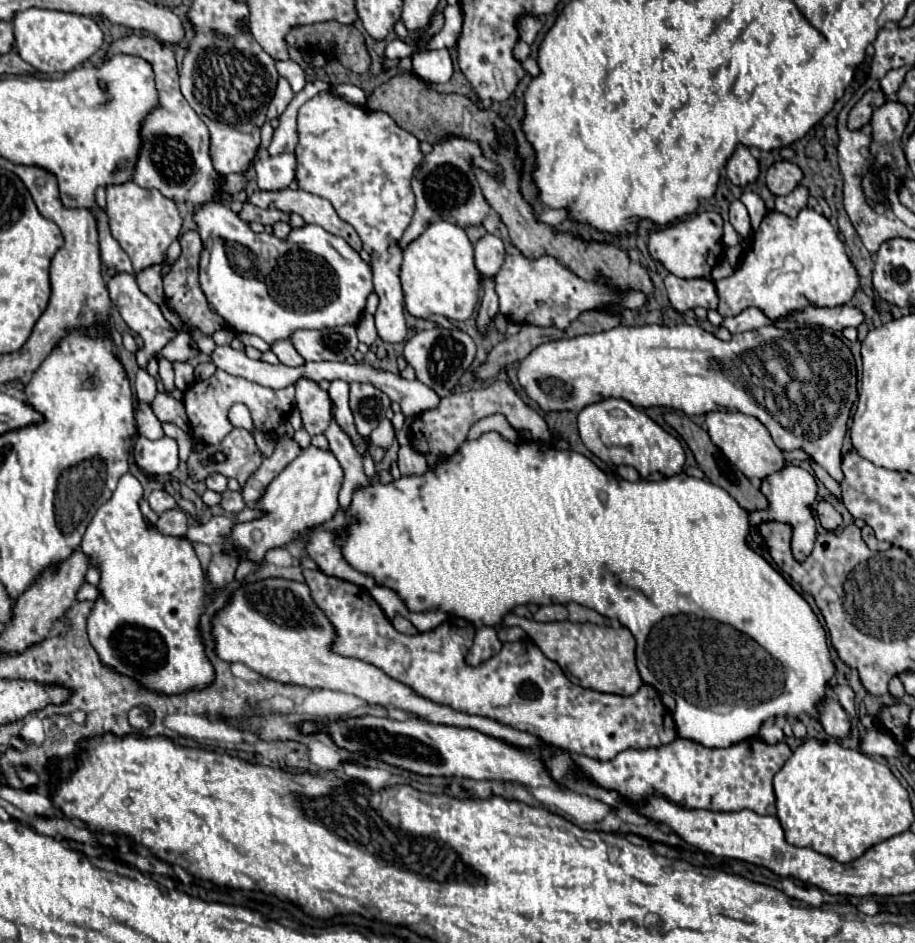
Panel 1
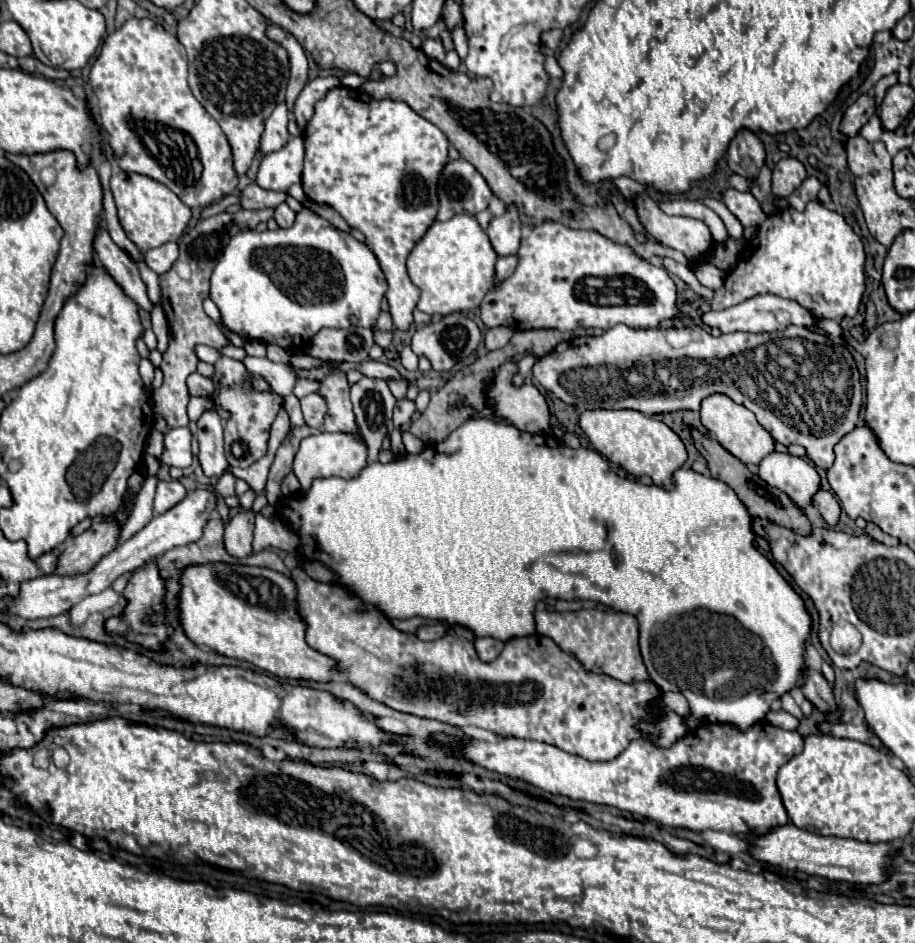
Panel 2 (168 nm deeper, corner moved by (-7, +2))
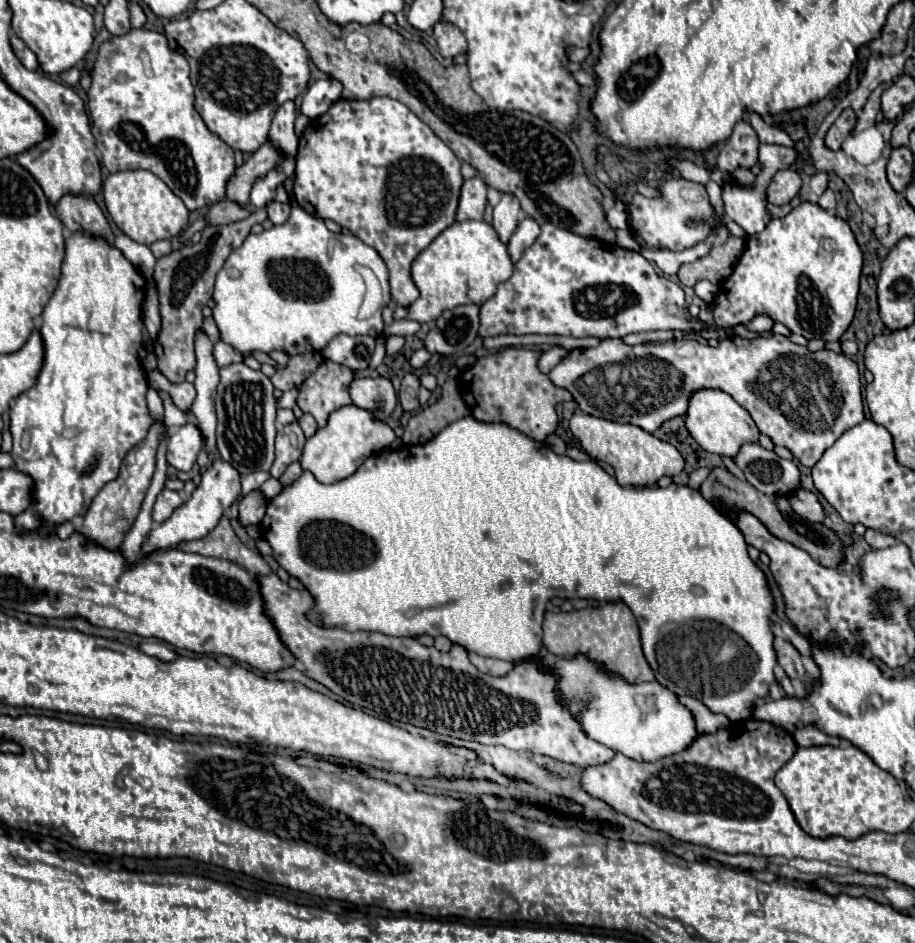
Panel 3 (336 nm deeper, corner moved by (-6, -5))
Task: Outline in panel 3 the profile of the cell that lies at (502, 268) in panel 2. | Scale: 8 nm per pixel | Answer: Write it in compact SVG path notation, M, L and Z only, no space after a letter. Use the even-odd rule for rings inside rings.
M525 216L525 218L519 222L515 234L513 234L511 240L509 240L509 254L511 254L513 262L517 262L517 260L521 258L521 252L523 252L525 248L529 248L529 246L537 240L539 232L541 232L541 230L539 230L539 224L537 224L533 218Z

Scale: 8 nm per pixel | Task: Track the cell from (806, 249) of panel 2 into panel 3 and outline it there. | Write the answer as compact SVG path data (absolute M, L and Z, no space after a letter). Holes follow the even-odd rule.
M801 202L783 218L771 218L767 228L759 236L749 236L743 256L733 268L733 274L721 284L719 296L715 300L713 316L717 326L747 324L759 312L767 312L771 320L785 324L793 334L807 340L819 338L823 342L837 342L841 334L849 328L859 294L859 276L863 266L863 252L845 220L827 214L819 204Z

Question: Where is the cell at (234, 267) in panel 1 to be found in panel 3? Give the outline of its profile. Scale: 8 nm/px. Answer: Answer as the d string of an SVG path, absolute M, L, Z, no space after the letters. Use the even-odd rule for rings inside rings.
M295 200L291 202L291 216L285 224L273 226L271 230L263 230L261 234L249 234L241 248L233 250L231 256L225 260L225 266L217 274L215 282L215 294L213 300L217 306L213 308L213 318L219 328L219 340L239 350L243 356L249 356L251 352L273 352L281 350L289 356L303 354L303 352L315 352L323 350L337 334L369 334L369 336L381 336L383 332L383 318L381 310L375 312L369 320L359 320L359 308L365 294L365 284L361 274L355 272L355 264L369 266L383 286L385 304L389 304L389 272L379 256L379 252L365 242L353 244L353 262L351 252L347 248L349 238L343 234L331 232L325 222L317 216L307 214Z

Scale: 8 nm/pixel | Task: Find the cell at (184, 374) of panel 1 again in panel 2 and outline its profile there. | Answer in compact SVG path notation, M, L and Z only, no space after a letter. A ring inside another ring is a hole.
M242 209L238 213L218 213L208 219L202 219L196 223L186 235L180 237L180 257L172 265L172 269L164 275L160 275L160 287L162 287L162 309L168 317L168 323L172 325L174 337L170 339L170 345L166 353L162 355L162 373L164 373L164 383L158 391L152 395L154 403L154 413L160 415L168 427L188 427L188 415L186 415L186 405L188 405L188 387L186 379L190 373L196 371L198 357L194 355L194 345L196 343L208 343L208 345L224 345L230 343L226 335L220 331L220 327L204 313L204 299L208 297L208 279L212 275L212 269L222 253L222 249L228 245L230 237L244 227L248 227L254 221L254 229L260 221L268 221L274 217L274 209Z

